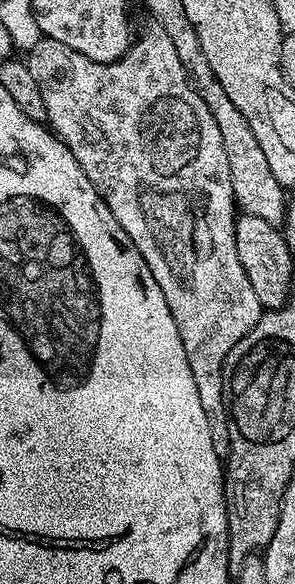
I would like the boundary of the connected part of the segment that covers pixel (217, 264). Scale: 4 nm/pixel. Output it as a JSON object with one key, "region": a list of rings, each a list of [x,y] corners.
{"region":[[[159,24],[148,25],[140,36],[138,33],[132,39],[128,52],[112,64],[93,62],[85,54],[46,38],[33,45],[26,53],[25,62],[33,78],[37,78],[41,98],[45,98],[50,127],[69,146],[73,158],[81,162],[81,170],[85,170],[95,189],[103,195],[109,210],[113,210],[113,218],[121,222],[125,234],[129,234],[133,246],[145,258],[153,278],[157,278],[157,286],[161,286],[161,294],[169,302],[173,322],[177,322],[205,418],[209,418],[213,450],[225,458],[229,454],[229,426],[227,403],[223,401],[223,363],[229,350],[253,330],[265,309],[257,302],[241,258],[237,258],[237,205],[221,130],[217,130],[209,106],[205,106],[188,80],[169,34]]]}

